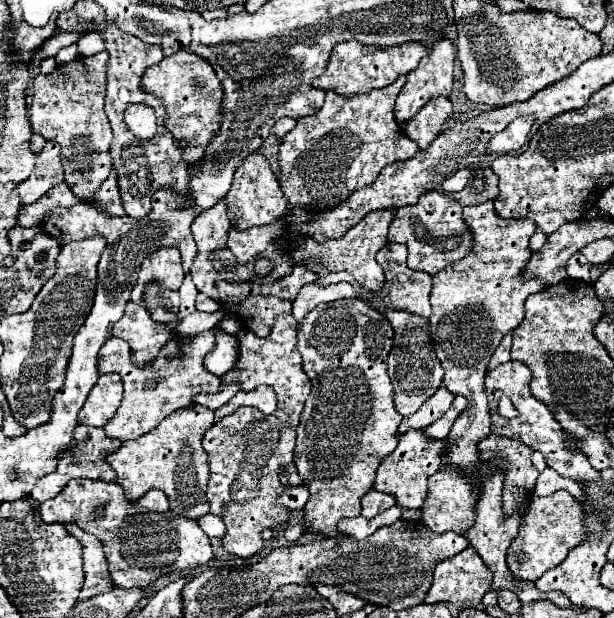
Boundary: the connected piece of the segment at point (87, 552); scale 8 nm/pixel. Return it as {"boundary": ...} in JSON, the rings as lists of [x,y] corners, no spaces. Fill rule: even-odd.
{"boundary":[[[65,523],[64,527],[71,536],[75,536],[81,544],[83,544],[83,568],[85,568],[85,584],[81,588],[81,594],[77,598],[77,602],[81,600],[89,600],[91,596],[109,592],[113,588],[113,580],[109,576],[107,570],[107,560],[105,554],[101,550],[101,542],[91,536],[85,534],[79,526],[73,523]]]}

